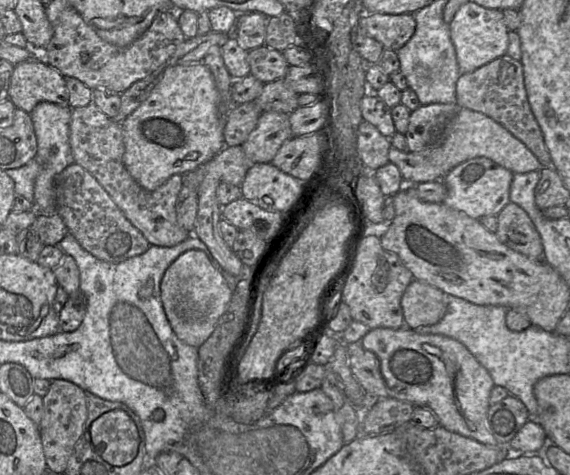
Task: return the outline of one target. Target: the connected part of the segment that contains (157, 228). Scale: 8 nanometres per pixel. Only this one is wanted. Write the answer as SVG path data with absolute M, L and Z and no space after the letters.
M93 101L87 106L71 110L69 142L75 163L82 166L99 182L150 245L172 247L191 235L191 232L179 225L176 214L176 201L182 188L183 176L173 174L155 190L147 190L140 186L123 163L125 146L121 124L108 117Z

